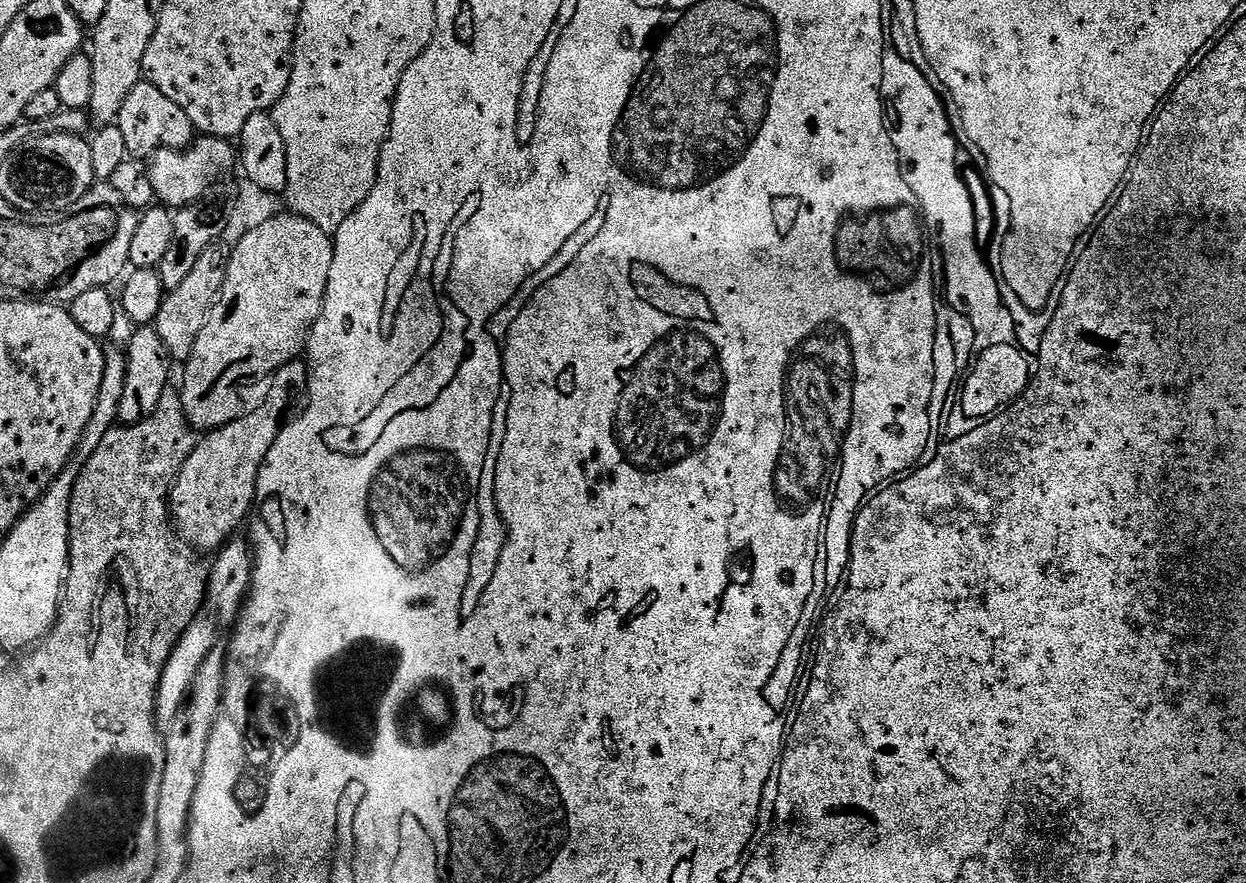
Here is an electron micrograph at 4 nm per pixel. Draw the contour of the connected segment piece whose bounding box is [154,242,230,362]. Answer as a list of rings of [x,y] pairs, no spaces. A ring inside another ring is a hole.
[[[224,242],[206,246],[206,250],[202,250],[201,256],[198,257],[198,263],[190,269],[189,276],[178,285],[178,290],[165,295],[154,327],[173,361],[187,362],[190,358],[194,342],[198,342],[198,334],[202,334],[202,326],[207,322],[208,315],[226,282],[229,255],[229,245],[224,245]]]

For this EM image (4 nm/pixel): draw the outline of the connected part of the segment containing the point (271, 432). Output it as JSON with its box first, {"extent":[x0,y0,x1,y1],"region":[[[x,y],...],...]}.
{"extent":[170,363,308,554],"region":[[[303,363],[285,364],[271,377],[272,389],[249,416],[248,413],[241,414],[226,426],[212,429],[203,437],[204,440],[197,443],[196,449],[188,455],[176,479],[172,481],[170,520],[179,539],[181,536],[190,547],[209,554],[233,539],[235,532],[232,531],[244,519],[249,519],[248,511],[253,511],[256,479],[270,446],[274,446],[276,435],[280,433],[292,392],[303,393],[307,383],[308,369]]]}

